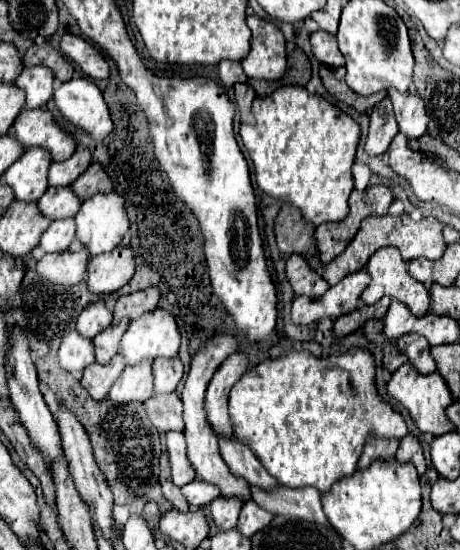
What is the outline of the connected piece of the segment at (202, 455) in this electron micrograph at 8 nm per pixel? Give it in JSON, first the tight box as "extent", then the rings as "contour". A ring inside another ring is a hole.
{"extent":[181,337,251,501],"contour":[[[215,337],[211,339],[207,345],[203,345],[199,349],[199,353],[193,357],[191,361],[191,371],[189,377],[185,381],[183,393],[181,393],[181,401],[183,401],[183,421],[185,421],[185,441],[187,441],[187,459],[195,471],[195,477],[217,485],[221,489],[221,497],[239,497],[241,501],[249,501],[251,499],[251,491],[247,483],[241,483],[241,479],[233,479],[233,475],[229,475],[229,467],[225,467],[225,461],[219,455],[219,443],[217,439],[213,439],[213,433],[209,431],[209,425],[205,423],[205,413],[203,413],[203,399],[205,399],[205,391],[207,385],[213,377],[213,373],[217,371],[217,367],[231,355],[231,351],[237,349],[237,341],[233,337]]]}

